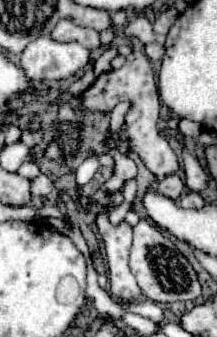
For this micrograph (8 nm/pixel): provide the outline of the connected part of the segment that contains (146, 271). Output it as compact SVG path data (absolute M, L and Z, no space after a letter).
M140 219L140 223L134 227L134 241L130 247L130 269L144 295L152 301L174 303L196 299L200 295L200 283L192 265L176 249L172 239L150 219Z

